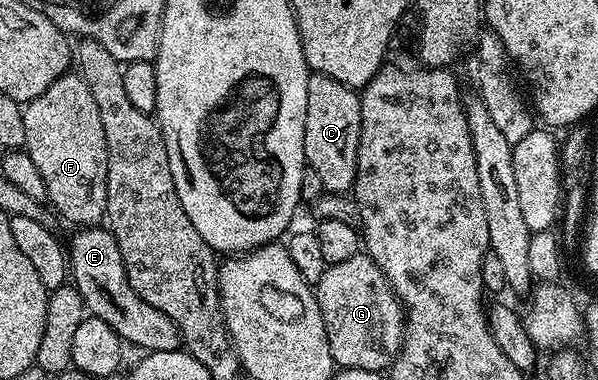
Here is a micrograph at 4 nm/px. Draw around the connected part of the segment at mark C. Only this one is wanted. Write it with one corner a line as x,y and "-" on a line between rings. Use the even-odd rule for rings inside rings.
311,74
308,81
308,113
304,117
304,157
306,166
316,169
323,188
330,193
346,193
353,188
358,168
358,146
360,145
360,105
362,96
355,88
334,81
327,75

